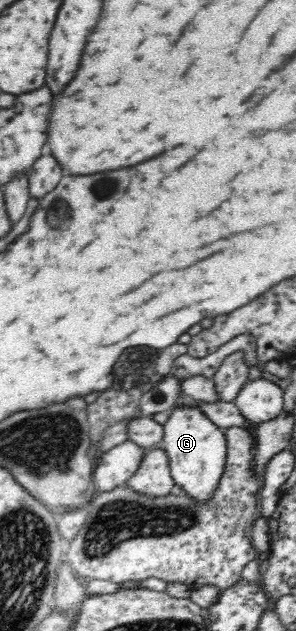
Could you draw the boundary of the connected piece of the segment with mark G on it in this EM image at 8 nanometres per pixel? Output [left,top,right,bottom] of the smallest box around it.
[160,407,227,503]

